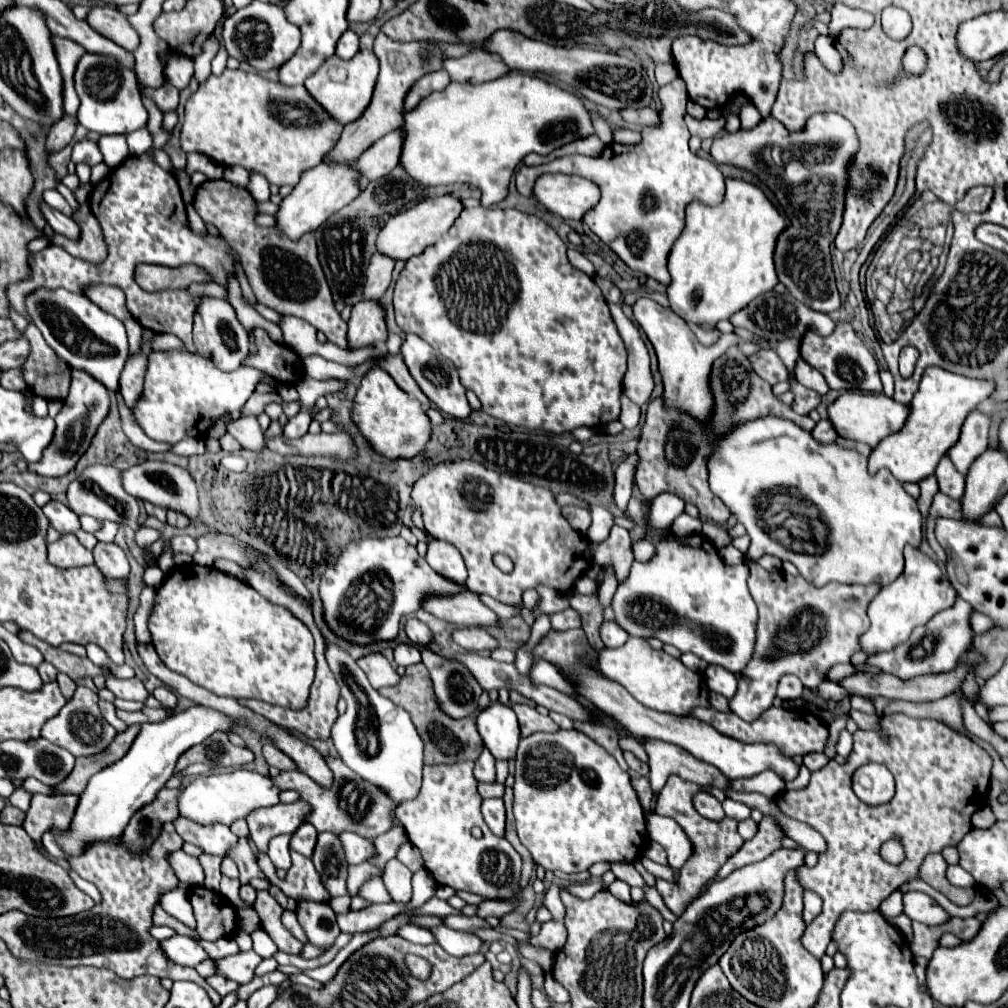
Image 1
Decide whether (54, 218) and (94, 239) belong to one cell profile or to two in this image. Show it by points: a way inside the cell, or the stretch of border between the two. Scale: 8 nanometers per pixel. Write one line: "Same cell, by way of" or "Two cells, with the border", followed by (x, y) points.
Two cells, with the border (55, 233), (65, 236), (65, 239), (78, 241), (80, 239), (81, 232), (80, 225), (73, 218)

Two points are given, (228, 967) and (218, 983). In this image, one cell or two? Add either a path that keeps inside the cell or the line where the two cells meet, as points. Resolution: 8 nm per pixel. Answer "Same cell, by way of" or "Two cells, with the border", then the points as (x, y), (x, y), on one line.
Two cells, with the border (217, 975), (224, 976), (224, 978), (233, 980), (234, 982), (237, 982), (239, 985)

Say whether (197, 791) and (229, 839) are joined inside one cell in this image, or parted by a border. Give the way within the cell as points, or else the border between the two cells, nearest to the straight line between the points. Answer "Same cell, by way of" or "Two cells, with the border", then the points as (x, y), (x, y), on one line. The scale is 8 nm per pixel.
Two cells, with the border (179, 816), (183, 816), (185, 819), (192, 820), (193, 823), (201, 824), (205, 827), (217, 823), (231, 826)

